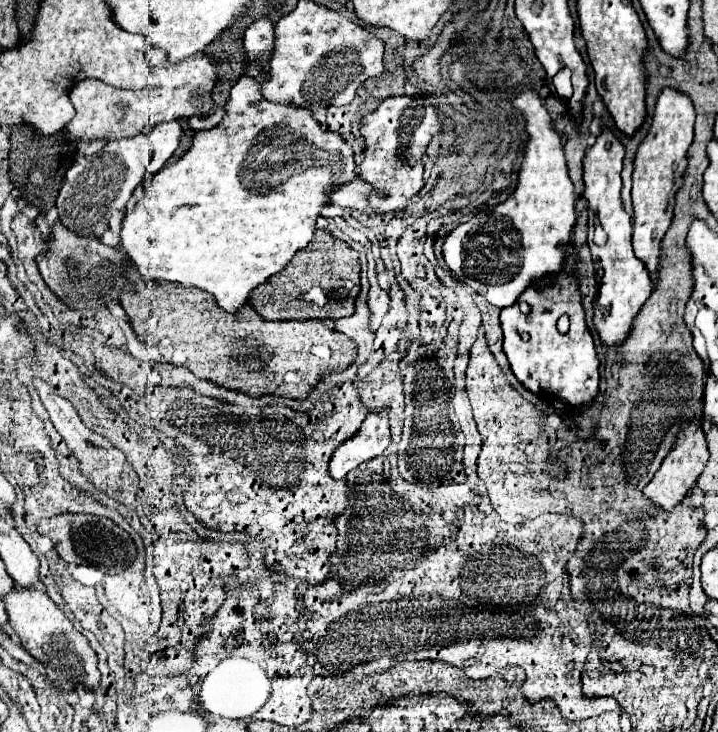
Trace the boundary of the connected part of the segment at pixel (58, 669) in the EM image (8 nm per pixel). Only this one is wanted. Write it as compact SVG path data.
M15 586L13 592L5 594L5 610L9 616L9 626L17 634L21 646L45 666L47 678L57 688L67 692L75 686L85 686L87 690L99 686L101 674L97 670L97 654L91 650L87 638L73 628L69 618L43 588Z

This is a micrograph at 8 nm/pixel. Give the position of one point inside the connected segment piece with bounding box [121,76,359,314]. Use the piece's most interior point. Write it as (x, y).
(232, 212)

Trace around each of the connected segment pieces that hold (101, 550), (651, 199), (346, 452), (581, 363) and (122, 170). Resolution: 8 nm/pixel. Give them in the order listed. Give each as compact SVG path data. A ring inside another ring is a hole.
M59 514L47 518L37 524L37 532L49 536L57 554L69 564L89 564L101 570L117 570L129 566L137 556L137 548L125 530L91 514Z
M665 88L657 100L653 124L649 128L647 138L639 146L635 156L635 170L633 170L633 250L635 256L645 264L653 288L657 288L657 268L661 258L661 240L669 230L675 206L675 194L683 182L685 168L687 168L687 150L693 142L693 122L695 110L691 100L673 90Z
M387 412L369 414L361 430L335 450L329 462L329 474L341 480L361 462L367 462L383 454L389 448L389 444L391 444L391 432Z
M569 246L567 262L563 270L549 282L541 282L541 286L531 286L521 294L521 302L531 304L531 314L523 316L519 312L519 304L505 308L501 312L501 326L505 332L503 352L509 358L511 370L517 380L531 390L533 394L545 394L555 398L553 408L557 412L567 412L569 408L589 406L599 392L599 360L595 354L593 338L585 326L585 314L581 308L579 286L573 276L573 246ZM561 316L569 316L569 332L557 332L557 320Z
M141 134L137 138L113 140L105 144L101 152L77 158L73 166L65 172L65 182L57 196L55 206L59 212L59 222L79 236L101 238L101 234L109 230L111 214L115 210L125 212L125 206L133 190L147 176L151 158L153 158L153 146L147 134Z

